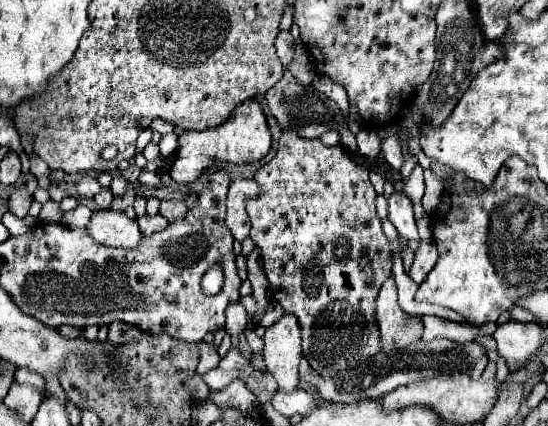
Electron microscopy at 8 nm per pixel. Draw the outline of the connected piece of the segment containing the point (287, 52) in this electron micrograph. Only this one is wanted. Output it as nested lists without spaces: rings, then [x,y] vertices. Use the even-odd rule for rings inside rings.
[[[282,31],[278,33],[276,37],[276,53],[278,53],[278,59],[284,67],[288,67],[292,63],[292,57],[294,57],[294,37],[290,31]]]

